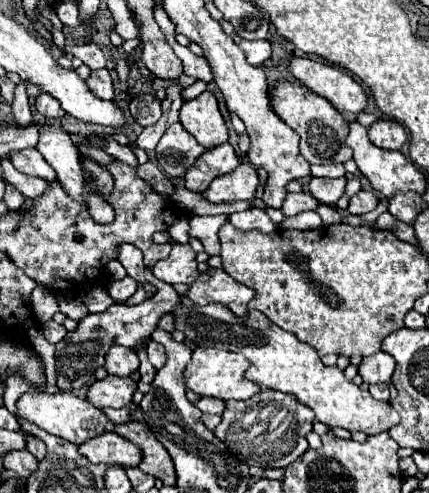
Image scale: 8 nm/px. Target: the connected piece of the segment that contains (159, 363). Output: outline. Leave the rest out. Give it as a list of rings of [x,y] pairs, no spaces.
[[[154,340],[148,344],[148,360],[152,362],[152,366],[156,370],[160,370],[164,366],[164,360],[166,360],[166,352],[164,352],[164,346],[162,344],[156,344]]]

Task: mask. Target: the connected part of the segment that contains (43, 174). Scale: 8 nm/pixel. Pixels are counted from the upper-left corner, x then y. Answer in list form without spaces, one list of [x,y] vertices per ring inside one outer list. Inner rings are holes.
[[[28,148],[28,150],[16,150],[16,152],[10,152],[8,154],[12,166],[16,170],[20,170],[22,174],[28,174],[28,176],[38,176],[46,182],[54,180],[56,178],[56,172],[54,168],[44,160],[44,156],[36,150],[36,148]]]

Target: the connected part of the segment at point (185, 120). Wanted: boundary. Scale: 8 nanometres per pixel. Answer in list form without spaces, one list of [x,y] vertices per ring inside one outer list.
[[[202,92],[198,98],[188,100],[180,110],[180,124],[204,146],[220,146],[228,142],[228,128],[218,110],[214,94]]]

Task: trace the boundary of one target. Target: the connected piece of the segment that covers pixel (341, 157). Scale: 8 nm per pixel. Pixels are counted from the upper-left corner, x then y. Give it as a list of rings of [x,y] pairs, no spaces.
[[[276,82],[268,88],[268,96],[276,116],[280,116],[280,120],[300,136],[300,154],[310,164],[342,164],[352,158],[352,150],[346,146],[348,124],[342,114],[328,104],[328,100],[308,92],[308,88],[298,82]]]

